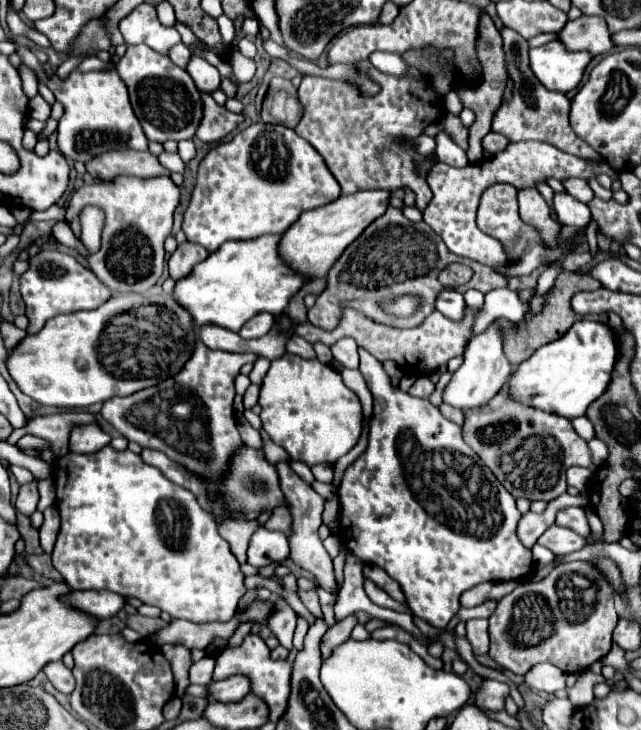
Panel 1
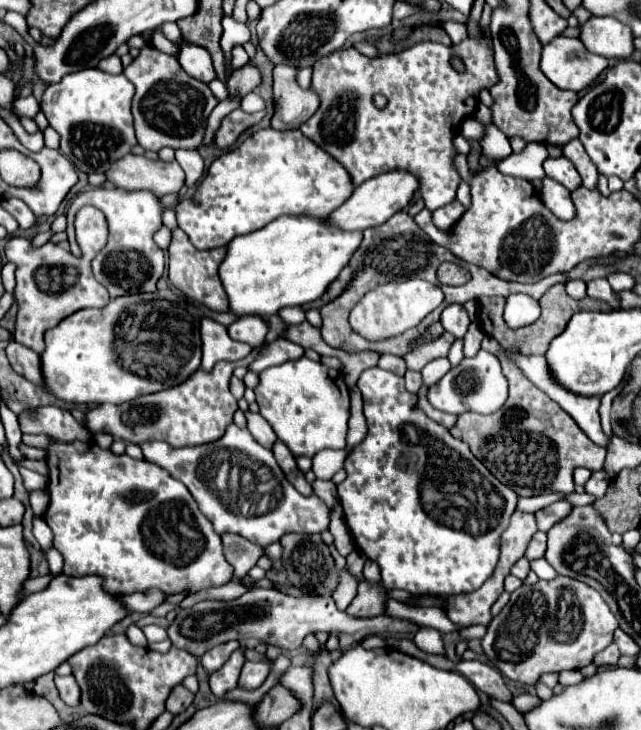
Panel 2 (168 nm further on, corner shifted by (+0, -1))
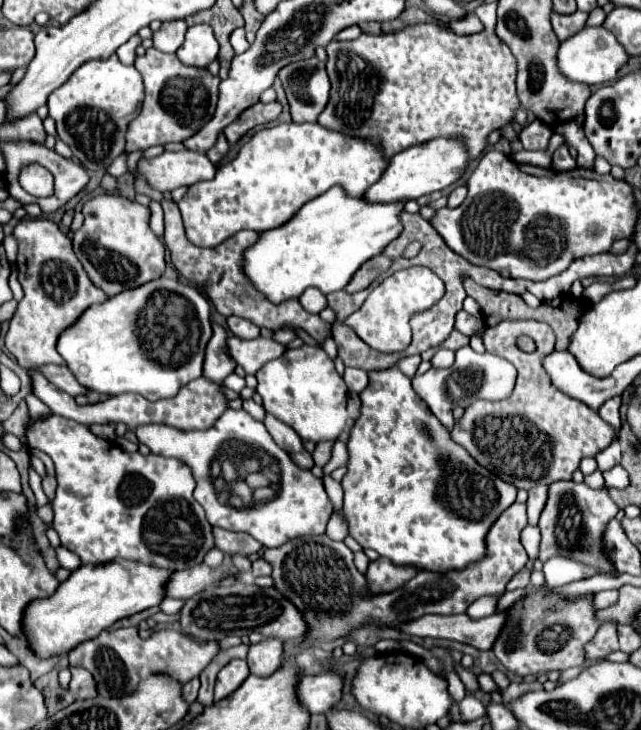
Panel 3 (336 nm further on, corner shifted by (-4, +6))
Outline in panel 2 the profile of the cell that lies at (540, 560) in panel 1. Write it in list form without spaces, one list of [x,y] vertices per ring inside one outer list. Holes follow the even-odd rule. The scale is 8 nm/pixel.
[[[539,558],[539,560],[531,562],[531,568],[533,568],[535,574],[537,574],[539,578],[543,578],[543,580],[553,580],[553,578],[557,578],[555,568],[551,568],[551,564],[547,564],[545,558]]]

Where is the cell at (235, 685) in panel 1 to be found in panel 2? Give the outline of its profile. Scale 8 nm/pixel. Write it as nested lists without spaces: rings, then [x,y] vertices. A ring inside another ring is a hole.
[[[261,660],[261,662],[247,662],[241,670],[241,678],[239,678],[239,688],[249,688],[255,690],[259,688],[267,676],[271,672],[271,660]]]

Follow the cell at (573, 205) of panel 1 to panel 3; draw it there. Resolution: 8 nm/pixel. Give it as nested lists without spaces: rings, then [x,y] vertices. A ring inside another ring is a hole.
[[[536,119],[525,127],[518,137],[526,150],[546,150],[553,133],[549,126]]]

